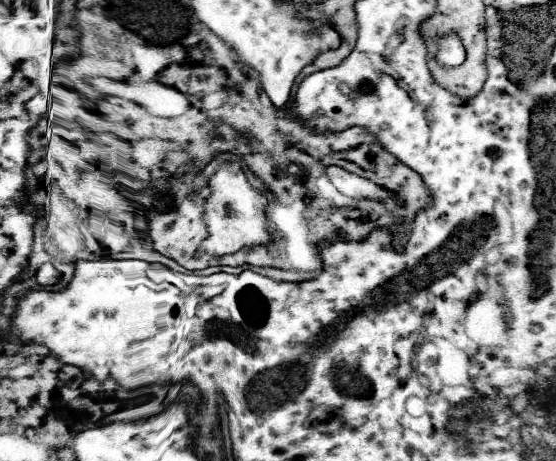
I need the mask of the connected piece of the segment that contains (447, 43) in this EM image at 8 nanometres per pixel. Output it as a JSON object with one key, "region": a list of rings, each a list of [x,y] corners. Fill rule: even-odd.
{"region":[[[449,33],[441,39],[441,45],[439,45],[439,51],[437,51],[437,61],[441,65],[461,65],[465,61],[465,49],[461,47],[461,41],[457,39],[457,35]]]}

